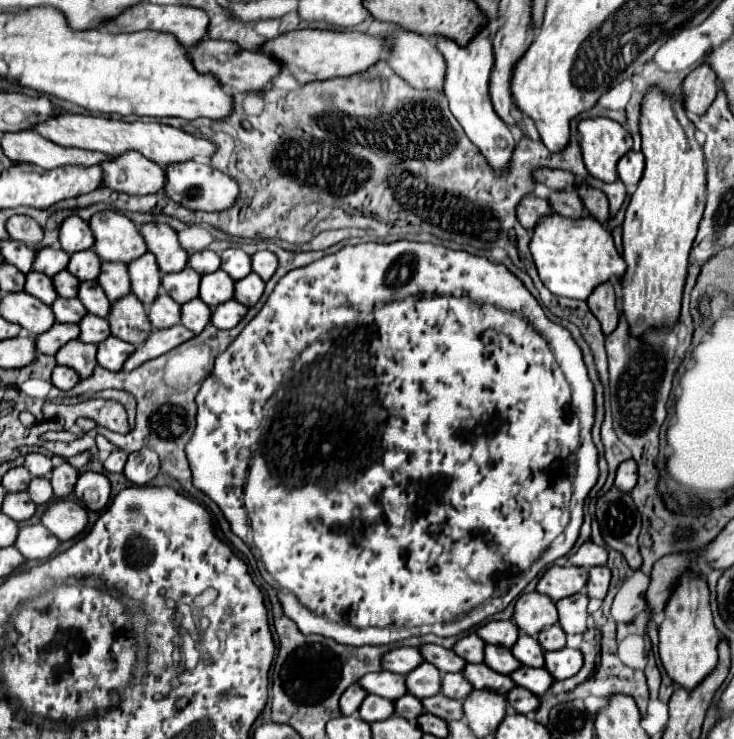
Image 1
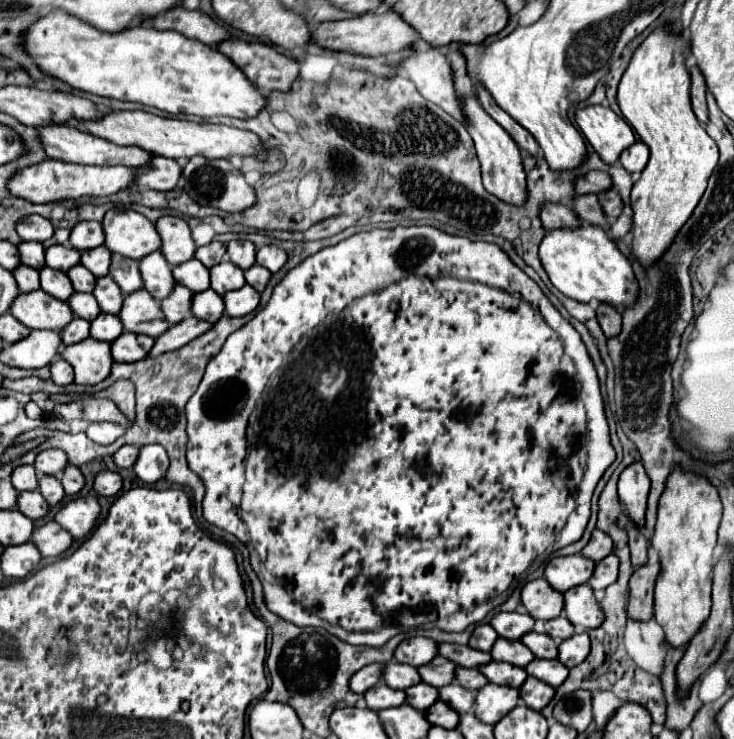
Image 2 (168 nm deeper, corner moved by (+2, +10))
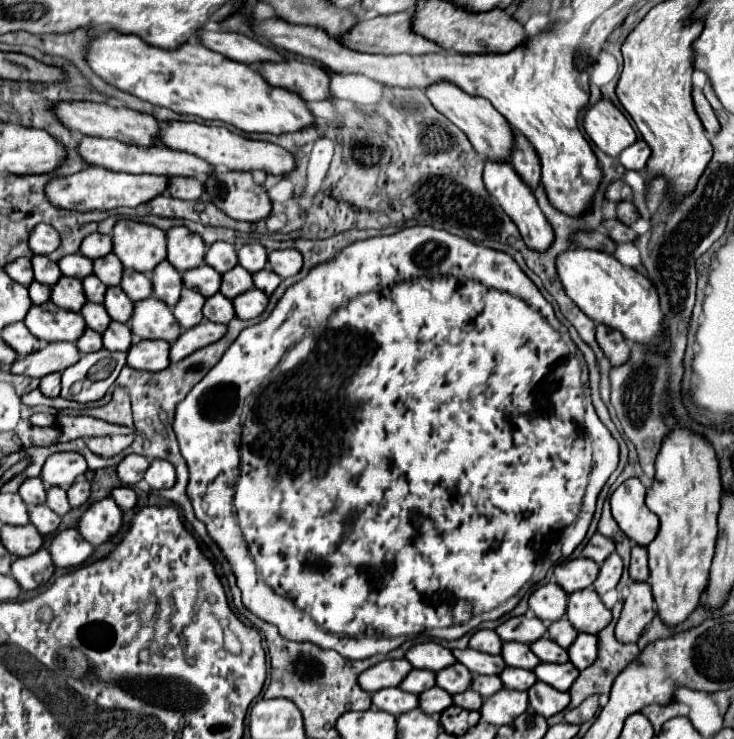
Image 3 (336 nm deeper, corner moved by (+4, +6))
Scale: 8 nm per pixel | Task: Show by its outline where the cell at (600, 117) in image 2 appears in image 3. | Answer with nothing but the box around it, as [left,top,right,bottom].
[585,97,637,157]

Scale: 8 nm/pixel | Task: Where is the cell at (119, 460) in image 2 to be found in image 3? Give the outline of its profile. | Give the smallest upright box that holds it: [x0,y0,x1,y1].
[117,453,149,487]

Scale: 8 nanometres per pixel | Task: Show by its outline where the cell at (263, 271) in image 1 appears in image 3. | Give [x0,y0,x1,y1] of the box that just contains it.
[269,249,303,277]

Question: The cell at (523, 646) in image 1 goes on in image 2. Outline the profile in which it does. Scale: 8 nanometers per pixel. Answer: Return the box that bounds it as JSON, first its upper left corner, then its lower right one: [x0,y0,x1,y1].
[521,631,557,659]

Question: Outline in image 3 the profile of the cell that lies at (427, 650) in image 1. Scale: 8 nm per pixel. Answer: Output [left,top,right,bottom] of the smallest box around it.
[453,649,505,675]

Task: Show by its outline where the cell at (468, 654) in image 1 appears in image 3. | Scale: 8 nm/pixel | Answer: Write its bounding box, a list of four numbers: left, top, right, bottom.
[469,629,501,655]

